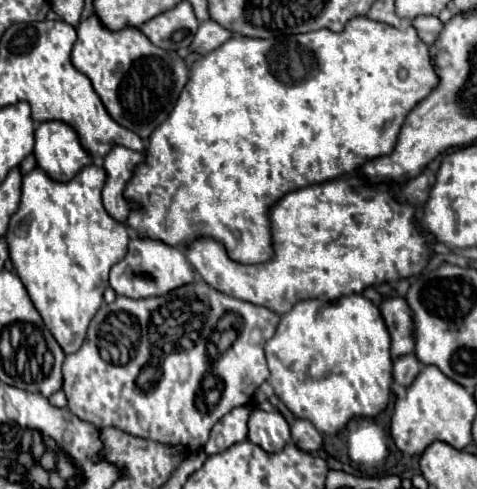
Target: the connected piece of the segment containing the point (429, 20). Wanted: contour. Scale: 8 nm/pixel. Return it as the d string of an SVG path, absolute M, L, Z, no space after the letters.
M416 17L414 21L410 21L410 25L418 31L418 37L426 45L432 45L436 41L438 33L442 31L442 23L438 17Z

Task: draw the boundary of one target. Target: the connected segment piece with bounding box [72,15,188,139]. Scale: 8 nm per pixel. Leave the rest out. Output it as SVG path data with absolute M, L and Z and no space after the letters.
M92 15L86 21L82 21L76 27L76 31L78 31L78 39L76 39L74 49L72 49L72 63L74 63L74 67L90 79L94 91L98 93L98 97L102 99L106 111L110 113L110 117L116 123L120 123L122 127L134 131L142 139L148 139L150 133L170 115L170 109L174 109L174 101L178 101L178 93L184 89L184 85L188 81L188 67L186 67L186 63L176 53L168 55L168 51L158 49L136 27L124 27L120 31L108 31L98 21L98 17Z

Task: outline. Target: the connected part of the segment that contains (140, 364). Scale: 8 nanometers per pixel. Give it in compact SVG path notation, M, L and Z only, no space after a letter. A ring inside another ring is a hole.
M204 281L184 285L162 297L130 299L118 295L114 303L104 303L98 309L82 347L64 359L62 389L68 397L68 409L76 417L94 423L98 429L114 425L116 429L142 439L152 439L164 445L182 445L186 451L196 451L208 441L214 423L222 419L230 409L248 405L260 383L268 379L270 373L262 349L264 343L274 335L276 325L278 315L274 311L262 305L228 297ZM226 313L238 315L238 337L222 355L214 359L208 355L208 341L216 323ZM154 355L158 355L160 369L158 365L148 367Z

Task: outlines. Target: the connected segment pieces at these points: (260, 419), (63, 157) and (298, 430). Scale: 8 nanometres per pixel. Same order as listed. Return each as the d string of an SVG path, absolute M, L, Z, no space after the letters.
M254 409L254 411L250 413L248 427L250 427L248 439L250 439L254 445L258 445L258 447L262 447L264 451L268 451L268 453L276 453L278 449L284 449L284 447L290 443L290 425L286 423L286 419L284 419L278 411L266 413L266 411L262 411L262 409Z
M62 121L38 123L34 131L36 165L54 181L70 181L82 167L92 163L76 131Z
M296 419L296 423L292 425L292 441L306 453L314 453L322 449L322 435L306 419Z

